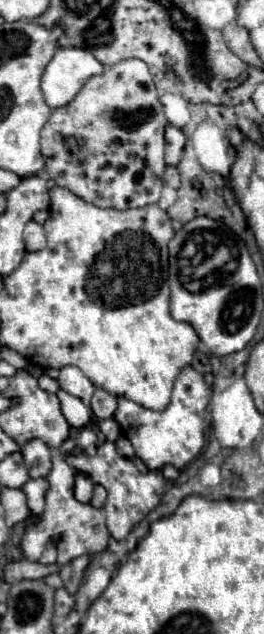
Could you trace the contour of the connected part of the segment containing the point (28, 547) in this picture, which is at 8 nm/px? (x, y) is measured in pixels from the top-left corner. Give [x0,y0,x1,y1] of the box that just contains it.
[21,454,109,566]

